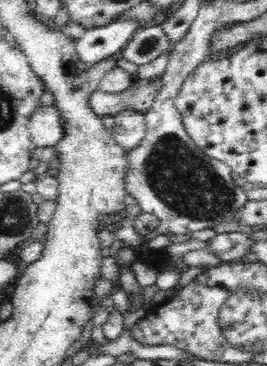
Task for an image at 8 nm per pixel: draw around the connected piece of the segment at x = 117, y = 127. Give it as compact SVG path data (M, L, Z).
M127 109L114 115L112 129L114 141L127 153L136 149L146 135L146 118L144 113Z

